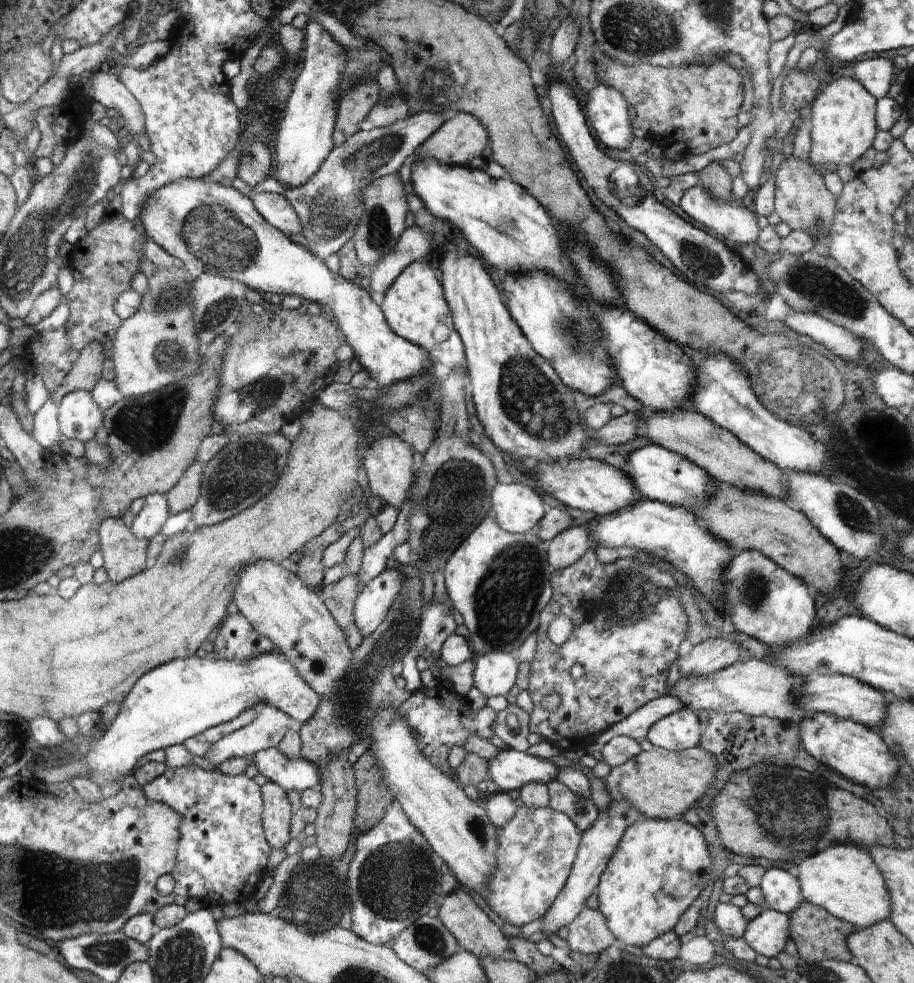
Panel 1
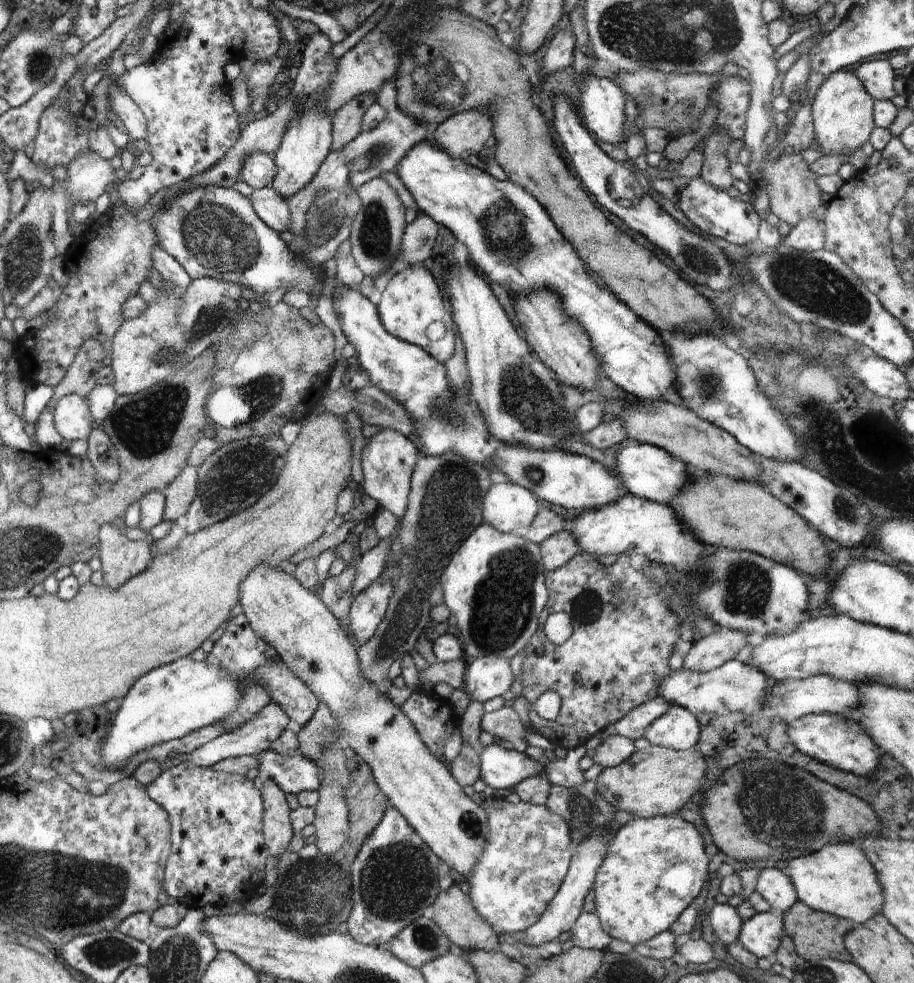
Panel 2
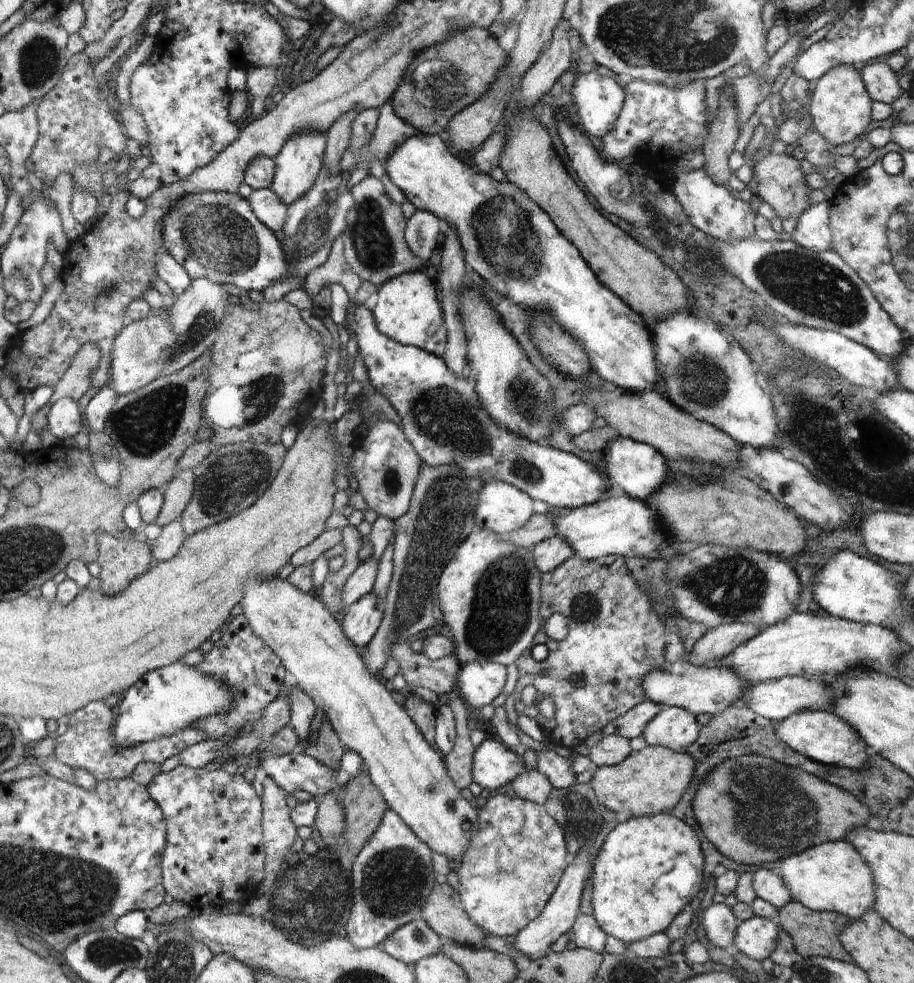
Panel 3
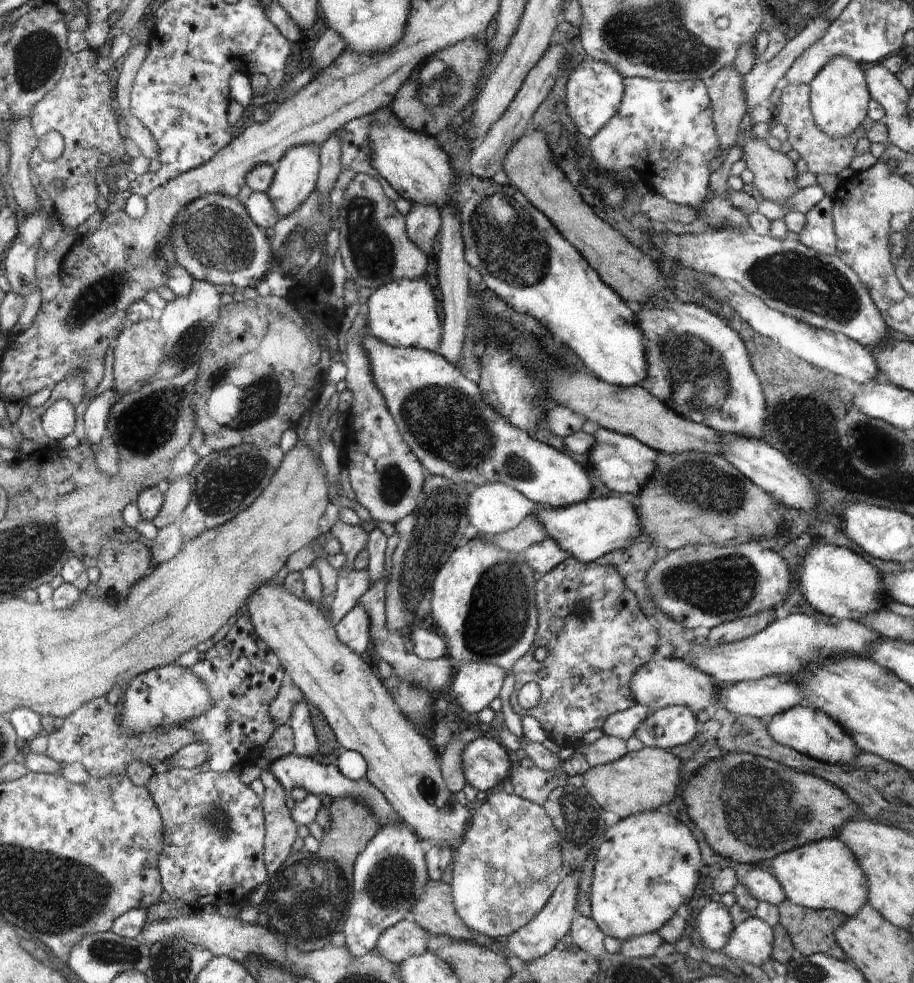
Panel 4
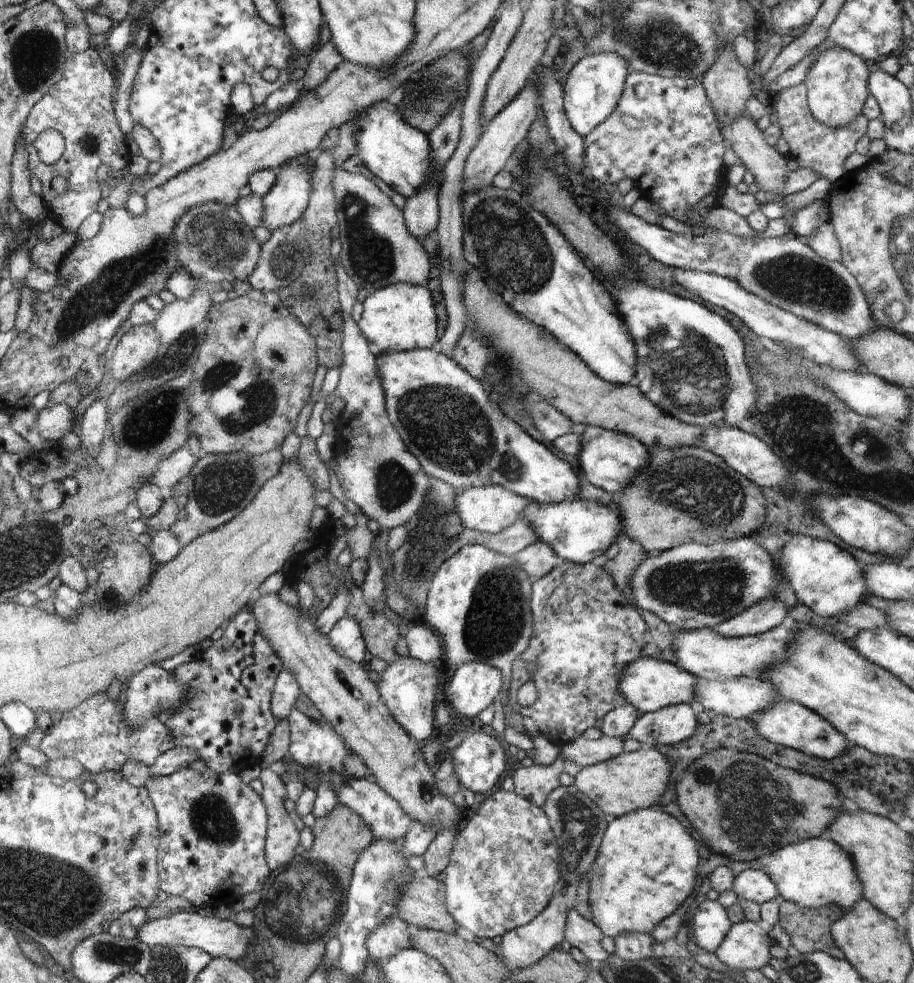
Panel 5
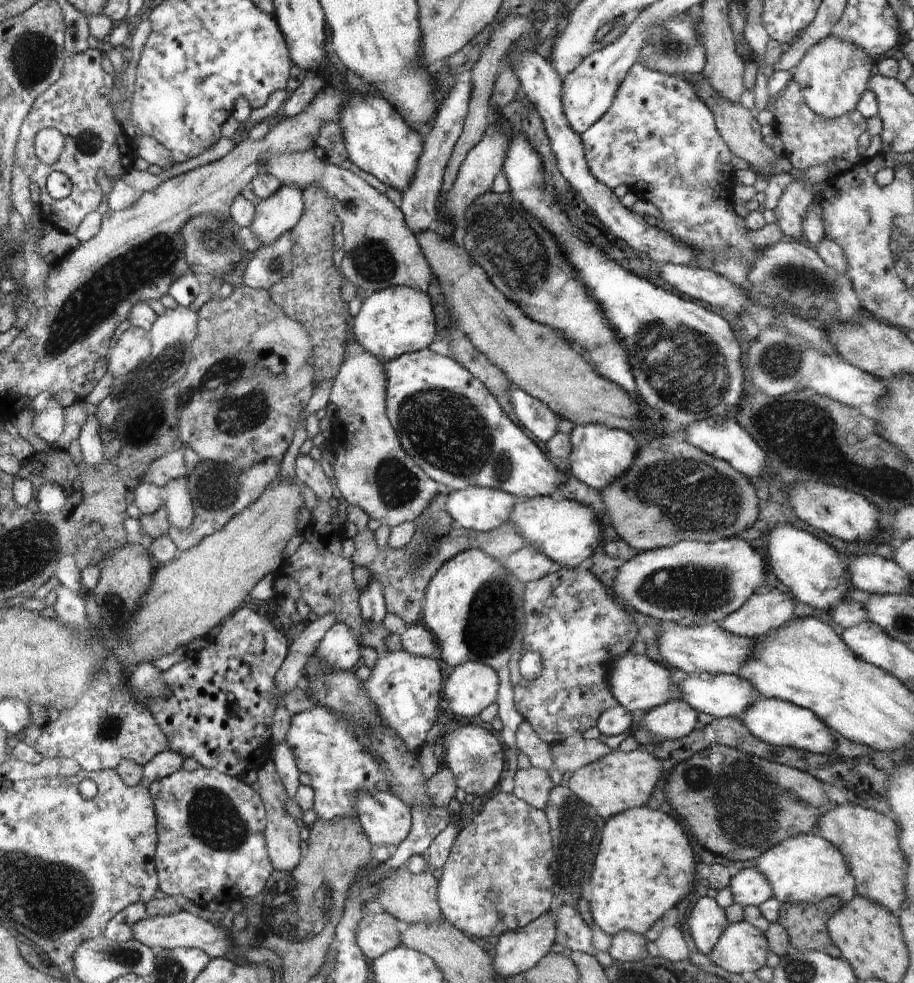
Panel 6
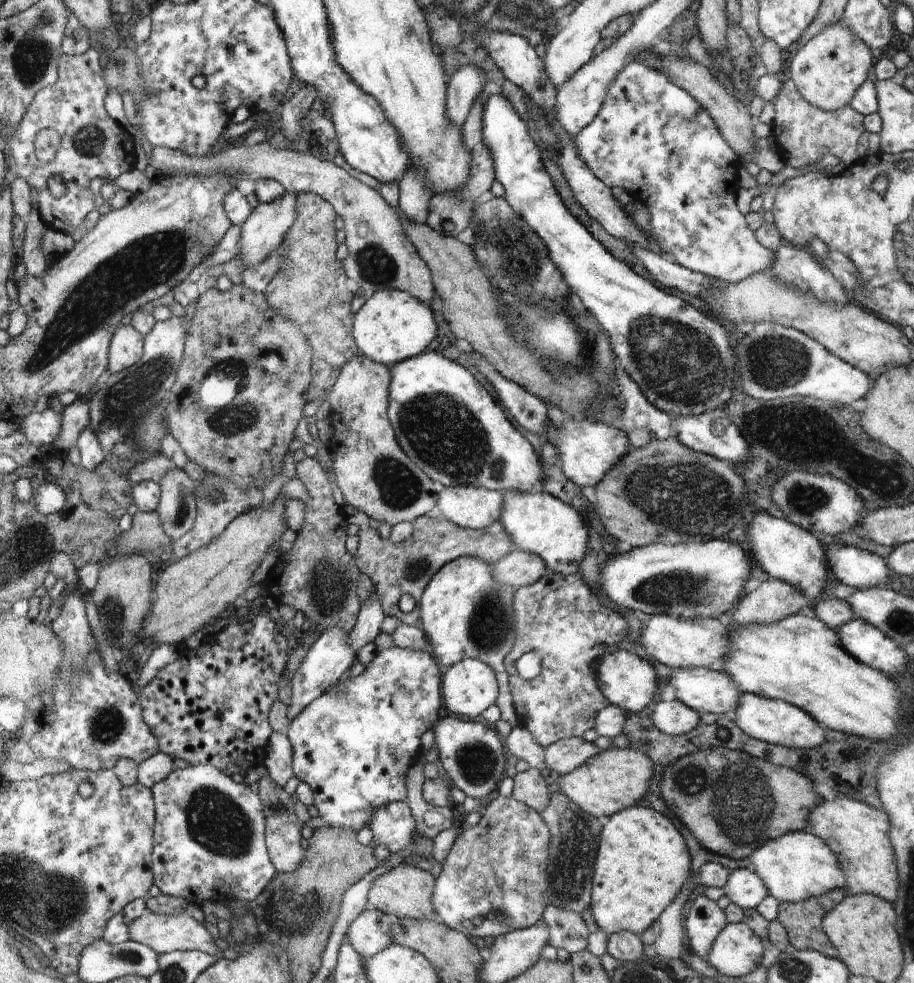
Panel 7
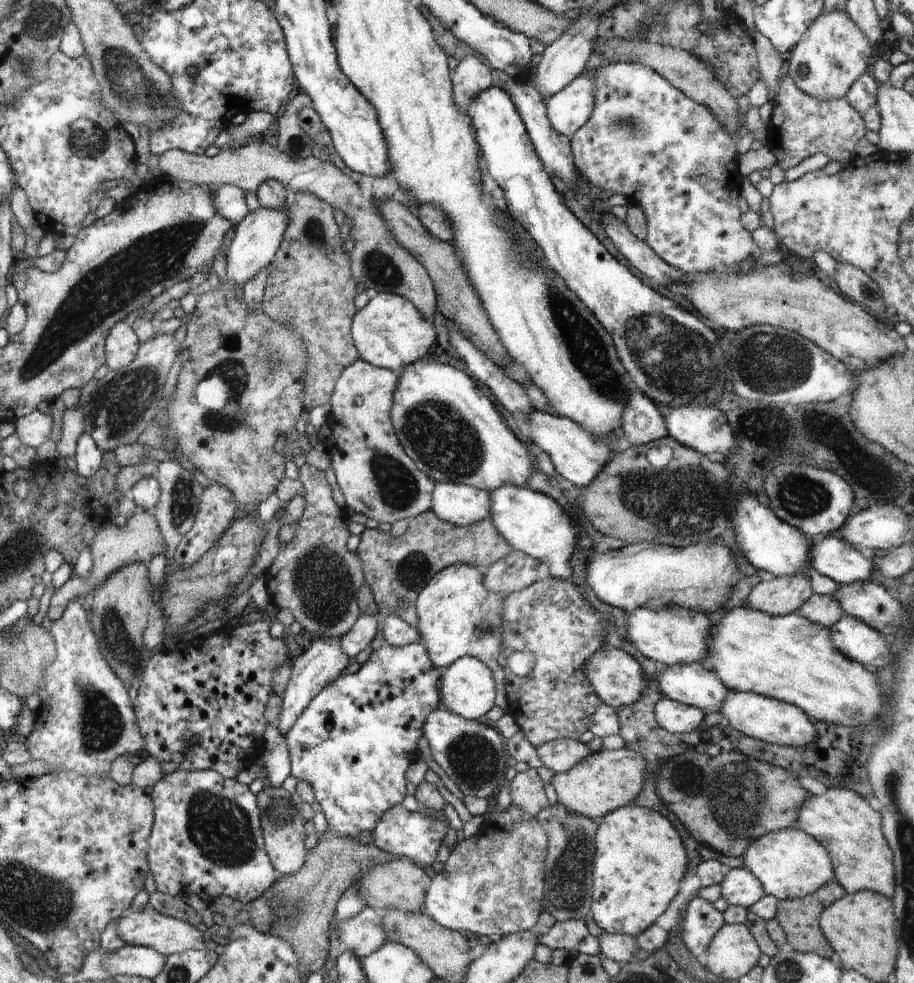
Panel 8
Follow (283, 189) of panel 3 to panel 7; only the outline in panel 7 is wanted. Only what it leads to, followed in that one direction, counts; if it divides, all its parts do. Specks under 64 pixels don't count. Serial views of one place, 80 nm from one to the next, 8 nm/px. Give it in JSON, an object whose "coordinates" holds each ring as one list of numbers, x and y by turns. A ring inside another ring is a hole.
{"coordinates":[[288,191,280,198,269,203,259,203,251,210,250,216,241,226,241,250,238,254,242,257,246,267,263,262,272,252,276,252,280,248,288,230,294,226,295,220,298,218,298,212,298,196]]}

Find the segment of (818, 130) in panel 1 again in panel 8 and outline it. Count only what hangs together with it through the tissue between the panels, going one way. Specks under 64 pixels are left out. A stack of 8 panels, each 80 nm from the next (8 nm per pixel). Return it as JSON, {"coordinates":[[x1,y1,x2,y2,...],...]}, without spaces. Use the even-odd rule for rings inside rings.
{"coordinates":[[844,10,822,12,787,54,786,61,788,75,802,92,821,101,833,101,844,99,848,89,868,72,871,56,869,40]]}

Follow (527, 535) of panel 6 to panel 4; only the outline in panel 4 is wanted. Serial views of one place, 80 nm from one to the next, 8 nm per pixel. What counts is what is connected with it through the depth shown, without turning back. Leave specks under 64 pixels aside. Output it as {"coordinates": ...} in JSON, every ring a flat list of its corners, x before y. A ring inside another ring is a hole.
{"coordinates":[[588,498,579,504,564,506,564,508,543,509,536,506,536,518,542,524,547,538,552,538,568,552,568,556,586,564,595,562,597,558,616,551,626,550,634,540,640,539,640,517,636,507,624,498]]}

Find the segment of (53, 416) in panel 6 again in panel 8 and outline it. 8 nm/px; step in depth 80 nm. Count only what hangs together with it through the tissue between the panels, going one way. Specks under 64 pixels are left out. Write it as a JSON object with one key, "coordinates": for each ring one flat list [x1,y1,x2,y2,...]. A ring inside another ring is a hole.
{"coordinates":[[36,408,30,414,24,415,14,422,15,432,23,445,36,449,51,437,52,420,51,414,45,415]]}

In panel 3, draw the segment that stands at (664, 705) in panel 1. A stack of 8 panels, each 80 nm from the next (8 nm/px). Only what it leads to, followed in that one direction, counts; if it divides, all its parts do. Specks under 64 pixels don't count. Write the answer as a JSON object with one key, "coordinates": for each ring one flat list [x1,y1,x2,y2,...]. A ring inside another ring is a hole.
{"coordinates":[[648,700,641,704,636,704,636,707,632,708,627,714,620,716,619,719,612,720,603,729,603,734,618,734,628,740,638,738,642,735,644,726,660,712,661,708,660,705]]}

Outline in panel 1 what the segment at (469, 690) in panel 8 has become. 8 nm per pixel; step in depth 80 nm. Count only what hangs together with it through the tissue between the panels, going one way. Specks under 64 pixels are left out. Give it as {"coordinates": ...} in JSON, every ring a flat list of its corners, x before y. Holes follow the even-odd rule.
{"coordinates":[[492,651,476,656,473,674,474,686,487,698,496,694,508,694,516,682,518,664,511,652]]}

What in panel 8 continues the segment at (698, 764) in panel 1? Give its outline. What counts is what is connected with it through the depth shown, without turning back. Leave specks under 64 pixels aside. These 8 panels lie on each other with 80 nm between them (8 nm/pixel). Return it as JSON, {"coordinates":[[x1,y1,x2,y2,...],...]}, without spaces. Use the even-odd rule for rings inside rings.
{"coordinates":[[626,746,616,750,602,748,601,751,585,756,568,772,556,773,550,783,554,786,558,803,598,821,620,807,630,806,640,794,646,770,645,761,646,758,640,753]]}

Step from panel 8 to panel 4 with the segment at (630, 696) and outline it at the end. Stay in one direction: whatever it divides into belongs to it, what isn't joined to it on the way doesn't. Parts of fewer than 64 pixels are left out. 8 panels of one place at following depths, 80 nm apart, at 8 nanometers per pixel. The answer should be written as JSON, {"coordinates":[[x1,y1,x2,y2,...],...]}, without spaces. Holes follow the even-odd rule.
{"coordinates":[[660,657,658,660,640,666,632,676,628,688,634,694,635,704,642,704,651,713,658,709,677,705,688,706,694,712,700,712,701,710,705,711,708,706,712,706,718,701,721,684,719,685,712,676,700,672,698,668,690,666,684,660]]}

